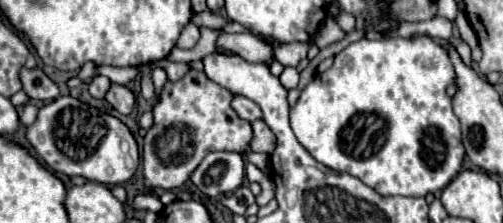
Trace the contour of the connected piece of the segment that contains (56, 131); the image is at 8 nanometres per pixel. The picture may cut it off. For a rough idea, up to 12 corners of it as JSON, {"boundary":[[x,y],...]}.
{"boundary":[[71,96],[27,126],[37,156],[65,176],[123,184],[137,142],[111,114]]}

